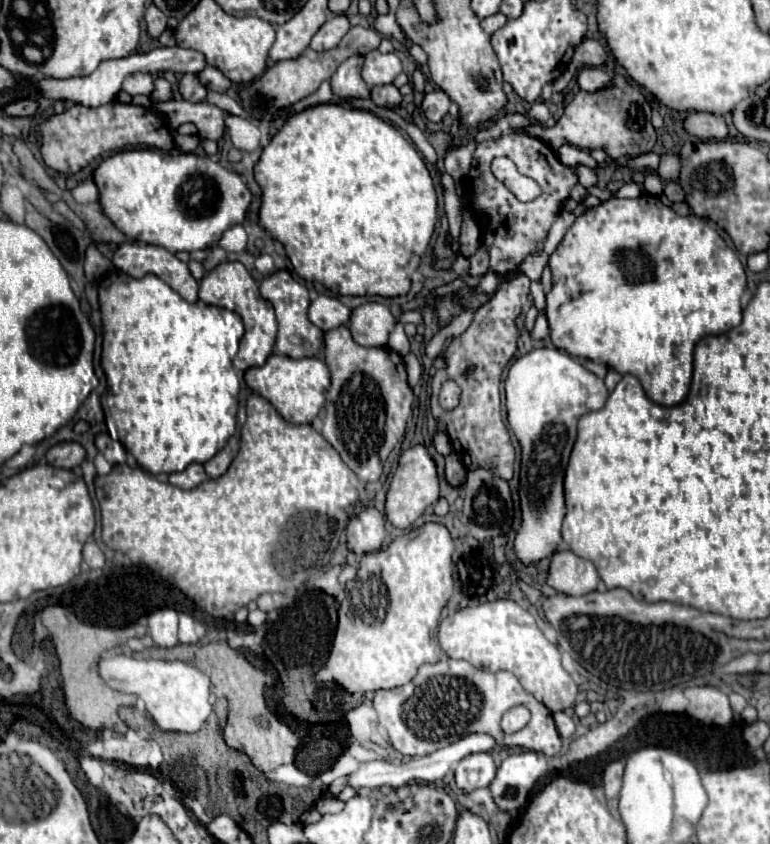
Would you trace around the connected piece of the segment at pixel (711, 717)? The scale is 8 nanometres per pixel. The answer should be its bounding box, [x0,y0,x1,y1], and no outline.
[685,687,733,727]

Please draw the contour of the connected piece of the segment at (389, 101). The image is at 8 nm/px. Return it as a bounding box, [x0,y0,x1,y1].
[371,85,403,109]

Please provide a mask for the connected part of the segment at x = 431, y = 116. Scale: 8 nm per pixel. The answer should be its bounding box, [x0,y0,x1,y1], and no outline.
[421,89,451,123]

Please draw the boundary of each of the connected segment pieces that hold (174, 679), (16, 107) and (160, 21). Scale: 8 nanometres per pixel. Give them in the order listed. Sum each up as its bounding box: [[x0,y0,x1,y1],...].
[[99,655,211,733],[3,97,39,117],[145,3,167,39]]

